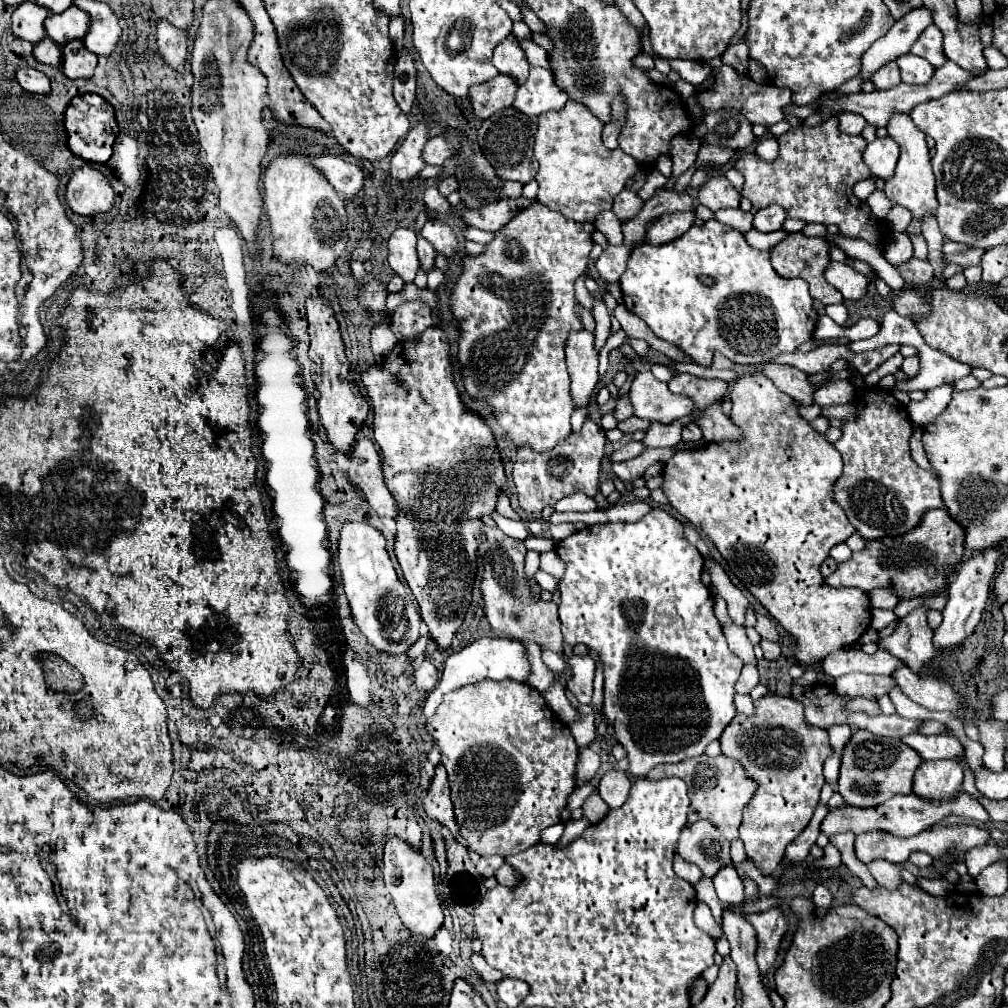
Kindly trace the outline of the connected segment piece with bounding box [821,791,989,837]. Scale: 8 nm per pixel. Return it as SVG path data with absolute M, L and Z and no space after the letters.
M959 791L955 797L949 797L949 799L925 799L925 797L919 797L919 795L895 795L893 799L889 799L887 803L879 805L879 807L873 807L873 809L855 809L851 805L847 805L845 809L839 809L839 811L829 811L825 821L821 823L821 829L827 833L827 835L833 835L833 833L839 833L839 831L853 831L855 835L867 831L867 829L885 829L893 835L899 835L899 837L909 837L909 835L915 835L915 833L921 833L923 829L931 827L933 823L939 823L941 819L949 817L949 815L961 815L961 817L969 817L969 819L975 819L979 823L985 823L989 821L989 815L987 811L983 809L983 805L977 801L977 797L973 797L971 793L967 791Z

